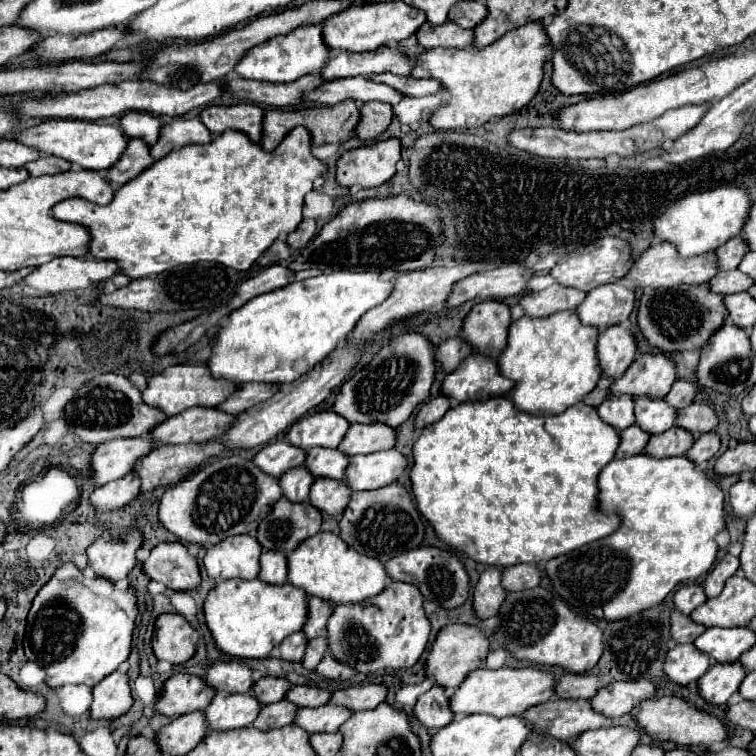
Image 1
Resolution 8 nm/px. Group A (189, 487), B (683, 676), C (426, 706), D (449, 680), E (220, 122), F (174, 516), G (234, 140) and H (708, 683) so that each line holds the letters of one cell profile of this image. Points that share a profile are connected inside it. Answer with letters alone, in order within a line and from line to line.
A F
B
C
D
E
G
H

